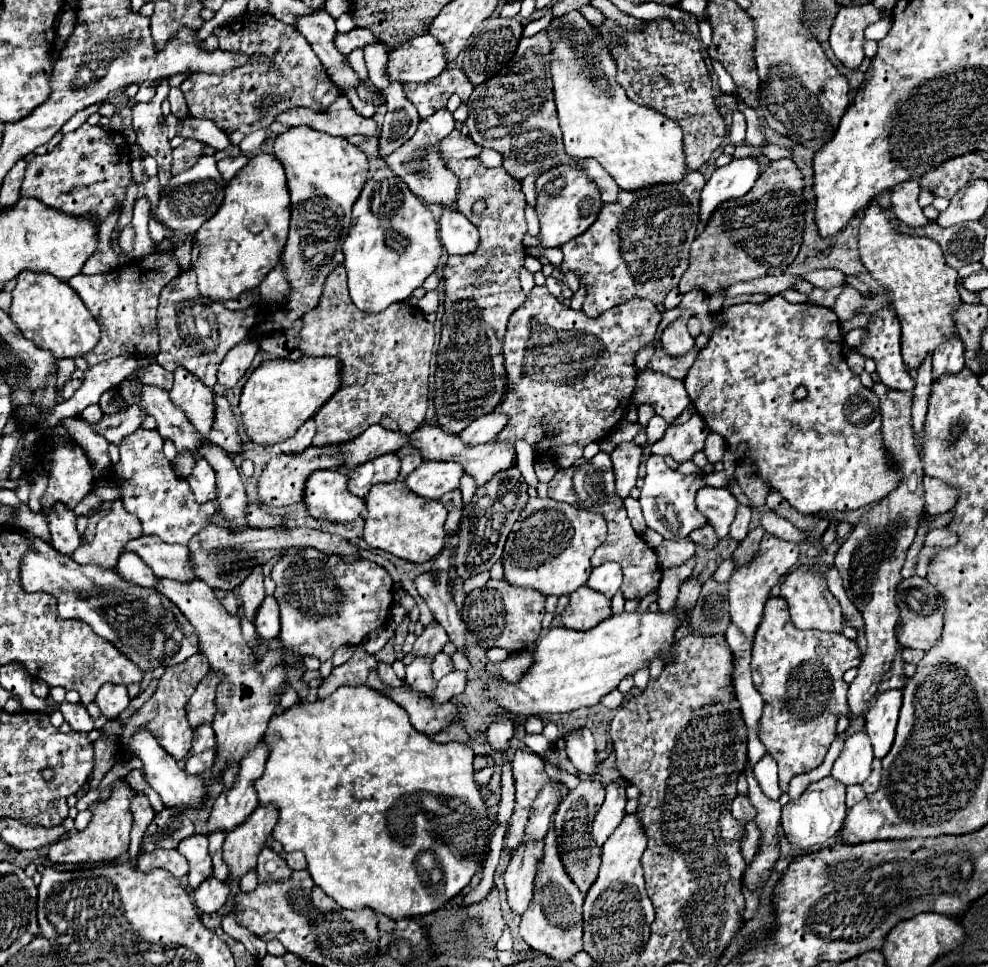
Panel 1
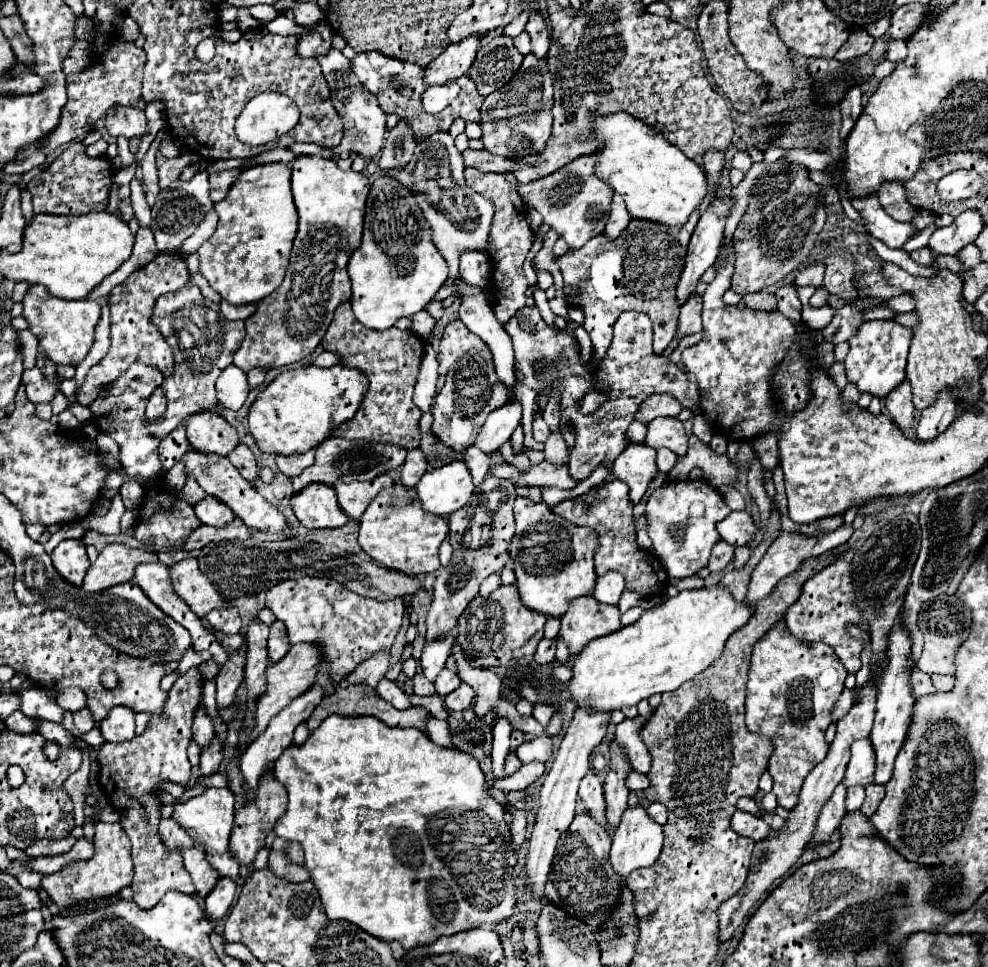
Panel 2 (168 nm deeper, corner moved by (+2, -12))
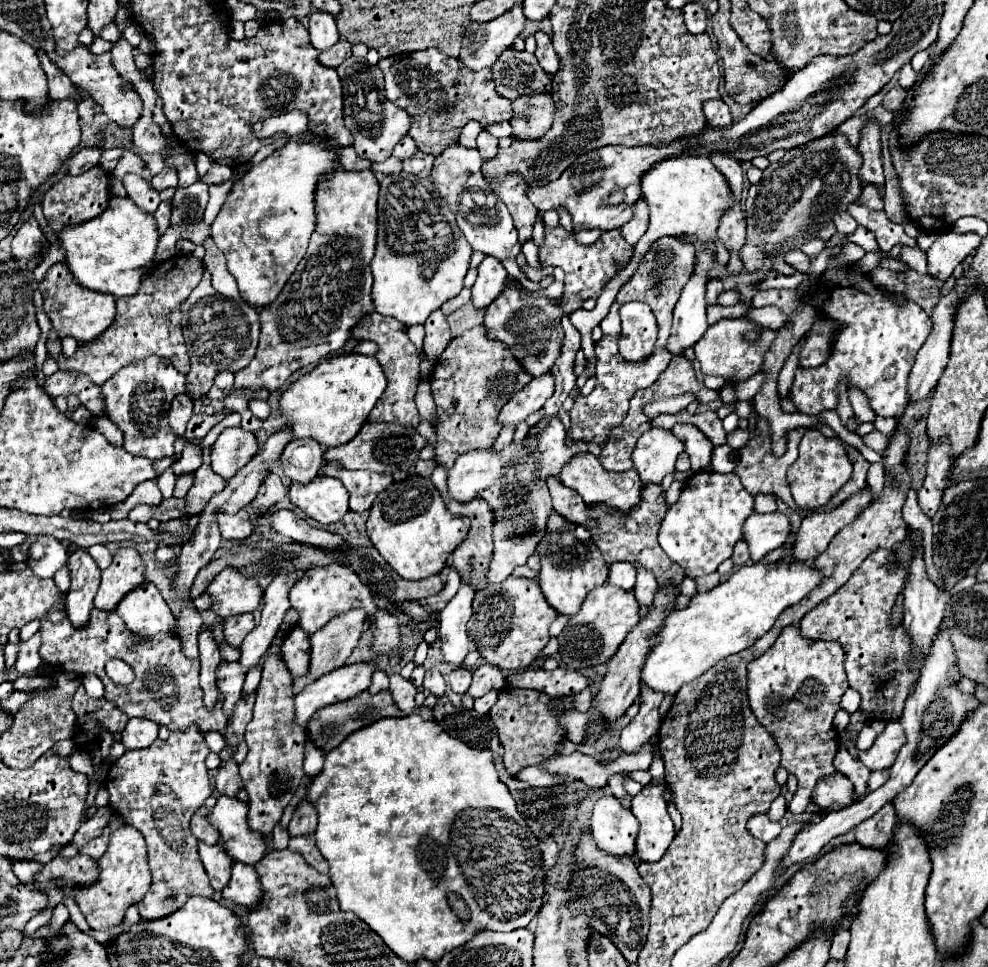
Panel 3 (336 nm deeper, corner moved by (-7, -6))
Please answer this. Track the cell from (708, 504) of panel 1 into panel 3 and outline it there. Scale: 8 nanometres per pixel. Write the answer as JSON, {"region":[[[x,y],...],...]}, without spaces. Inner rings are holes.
{"region":[[[783,512],[751,514],[743,522],[743,536],[751,552],[751,560],[759,562],[769,550],[779,548],[791,532],[789,518]]]}

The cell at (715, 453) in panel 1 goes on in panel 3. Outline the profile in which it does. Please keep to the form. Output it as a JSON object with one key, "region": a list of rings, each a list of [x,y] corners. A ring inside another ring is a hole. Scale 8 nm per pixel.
{"region":[[[733,430],[731,434],[727,434],[727,444],[733,448],[733,450],[737,450],[737,448],[741,448],[747,440],[751,438],[751,434],[747,432],[747,430]]]}

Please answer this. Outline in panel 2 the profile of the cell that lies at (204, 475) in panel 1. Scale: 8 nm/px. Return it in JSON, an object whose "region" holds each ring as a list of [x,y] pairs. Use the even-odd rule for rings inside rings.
{"region":[[[210,496],[200,500],[194,506],[194,510],[196,510],[196,516],[200,518],[200,522],[206,524],[206,526],[222,528],[222,526],[226,526],[234,520],[234,512],[228,506],[224,506],[222,502],[218,502],[216,498],[210,498]]]}

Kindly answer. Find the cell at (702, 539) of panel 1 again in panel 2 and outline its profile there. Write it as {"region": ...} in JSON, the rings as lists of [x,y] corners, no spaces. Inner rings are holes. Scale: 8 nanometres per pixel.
{"region":[[[720,540],[714,548],[712,548],[712,556],[710,556],[710,562],[708,562],[708,568],[710,572],[720,572],[724,570],[734,558],[734,546],[726,544],[724,540]]]}

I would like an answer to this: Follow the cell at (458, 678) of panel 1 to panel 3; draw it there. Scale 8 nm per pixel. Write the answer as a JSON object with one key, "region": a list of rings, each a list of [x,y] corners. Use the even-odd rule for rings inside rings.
{"region":[[[483,664],[473,670],[473,682],[467,690],[467,696],[471,696],[475,700],[475,698],[481,698],[483,694],[487,694],[491,688],[503,688],[503,686],[505,686],[503,672],[491,664]]]}

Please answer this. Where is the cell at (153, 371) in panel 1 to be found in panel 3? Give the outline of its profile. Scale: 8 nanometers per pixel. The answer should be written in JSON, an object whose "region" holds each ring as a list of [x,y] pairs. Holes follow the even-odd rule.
{"region":[[[177,394],[171,402],[171,408],[167,412],[167,418],[169,418],[169,426],[171,430],[177,434],[177,436],[183,436],[185,432],[185,426],[187,426],[187,420],[191,418],[191,412],[193,412],[193,402],[187,394]]]}

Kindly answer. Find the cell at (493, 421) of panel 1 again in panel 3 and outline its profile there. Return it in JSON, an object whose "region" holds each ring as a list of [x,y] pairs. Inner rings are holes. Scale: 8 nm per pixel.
{"region":[[[543,374],[533,378],[523,390],[515,392],[511,400],[501,408],[497,416],[499,426],[517,426],[533,412],[541,410],[541,406],[547,402],[547,398],[553,392],[553,380],[551,374]]]}

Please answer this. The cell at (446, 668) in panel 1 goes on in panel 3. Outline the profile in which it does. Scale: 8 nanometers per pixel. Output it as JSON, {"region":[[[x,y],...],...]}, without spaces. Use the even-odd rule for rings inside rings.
{"region":[[[457,668],[449,674],[449,688],[457,694],[465,694],[471,684],[471,670],[467,668]]]}

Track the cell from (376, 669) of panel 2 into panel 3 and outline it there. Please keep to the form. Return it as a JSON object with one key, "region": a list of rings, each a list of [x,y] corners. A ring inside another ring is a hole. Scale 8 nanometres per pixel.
{"region":[[[377,670],[377,672],[373,672],[373,676],[371,676],[371,686],[369,686],[369,694],[377,694],[379,690],[387,690],[387,686],[389,686],[389,678],[387,678],[387,674],[383,672],[383,670]]]}

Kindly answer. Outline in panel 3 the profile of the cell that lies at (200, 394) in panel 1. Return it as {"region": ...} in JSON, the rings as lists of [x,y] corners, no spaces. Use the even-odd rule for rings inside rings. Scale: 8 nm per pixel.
{"region":[[[241,426],[225,428],[211,446],[211,468],[229,480],[241,466],[257,454],[257,438]]]}

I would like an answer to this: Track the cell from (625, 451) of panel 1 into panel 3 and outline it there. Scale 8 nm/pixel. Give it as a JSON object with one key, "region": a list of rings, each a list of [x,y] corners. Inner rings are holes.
{"region":[[[651,428],[641,434],[637,440],[637,446],[633,450],[633,468],[639,472],[641,482],[651,482],[651,484],[661,484],[661,480],[675,472],[675,460],[683,452],[683,442],[671,434],[671,430],[663,428]]]}

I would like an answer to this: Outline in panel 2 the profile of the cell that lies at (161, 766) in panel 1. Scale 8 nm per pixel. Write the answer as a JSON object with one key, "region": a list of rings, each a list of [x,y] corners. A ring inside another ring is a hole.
{"region":[[[208,788],[200,798],[190,798],[184,804],[174,804],[174,816],[172,816],[190,836],[192,840],[204,848],[206,858],[210,864],[220,872],[220,876],[236,878],[240,864],[230,854],[230,832],[234,822],[234,794],[230,794],[228,788]]]}

